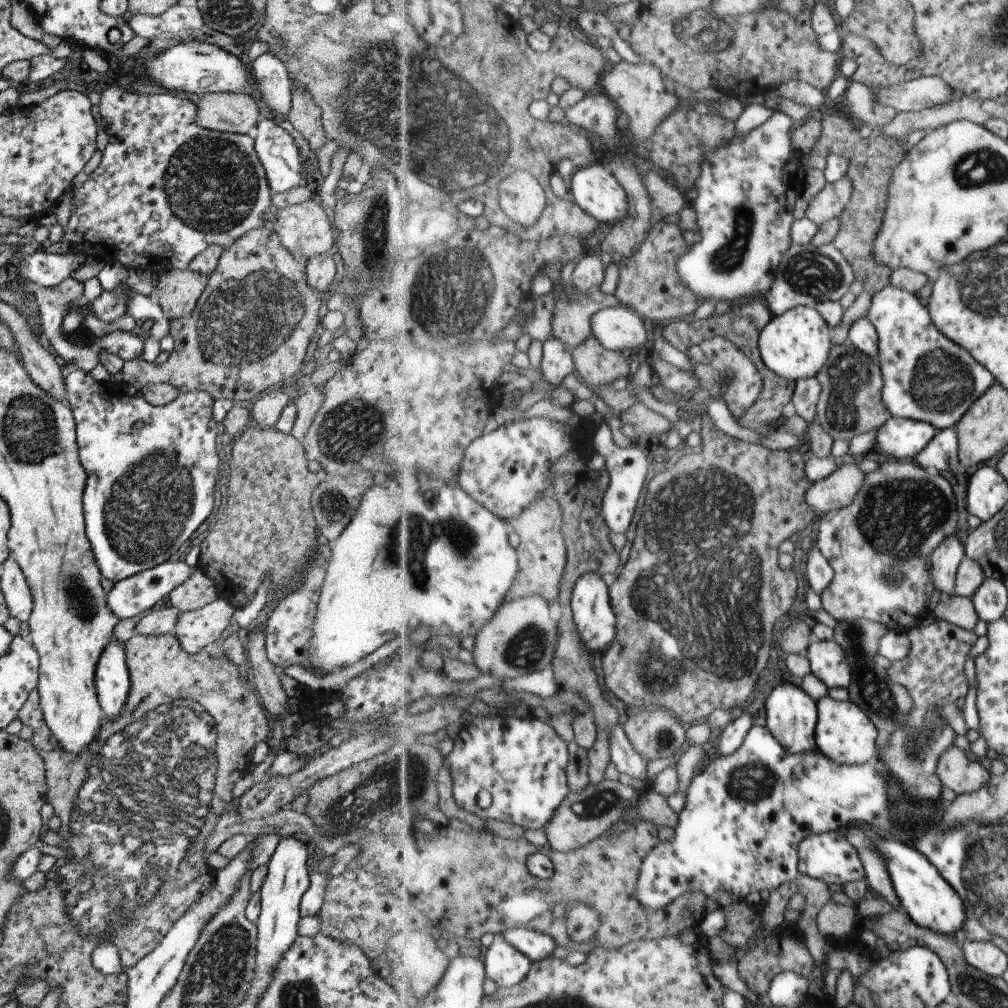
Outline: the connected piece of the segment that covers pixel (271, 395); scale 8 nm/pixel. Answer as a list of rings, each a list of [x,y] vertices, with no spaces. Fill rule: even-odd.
[[[280,388],[264,394],[251,410],[253,425],[259,428],[274,428],[284,407],[290,403],[289,394]]]

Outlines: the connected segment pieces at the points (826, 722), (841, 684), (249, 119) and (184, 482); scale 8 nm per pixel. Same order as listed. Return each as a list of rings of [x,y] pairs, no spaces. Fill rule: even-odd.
[[[827,696],[819,700],[820,722],[817,726],[817,744],[836,762],[849,765],[865,765],[879,758],[879,728],[873,718],[851,698],[848,701],[836,700]]]
[[[834,638],[814,640],[809,649],[813,669],[830,688],[846,688],[855,680],[853,666],[847,650]]]
[[[206,93],[197,103],[196,122],[208,130],[247,135],[259,123],[256,98],[246,93]]]
[[[67,370],[65,372],[65,387],[67,388],[67,398],[65,402],[72,409],[76,423],[77,443],[79,446],[79,459],[87,474],[87,481],[84,489],[84,518],[86,518],[86,536],[90,540],[92,552],[96,556],[102,576],[117,583],[119,580],[131,577],[152,567],[158,566],[169,560],[172,554],[176,554],[182,544],[196,532],[196,529],[214,510],[214,484],[219,473],[218,467],[222,464],[218,457],[216,448],[216,424],[213,417],[213,399],[207,392],[194,391],[180,393],[171,403],[164,406],[152,406],[135,386],[122,381],[112,382],[97,381],[92,373],[85,373],[83,370]],[[142,420],[144,427],[136,429],[134,424]]]

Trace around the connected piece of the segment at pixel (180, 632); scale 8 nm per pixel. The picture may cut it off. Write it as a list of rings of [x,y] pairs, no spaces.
[[[218,598],[201,609],[179,612],[173,634],[184,652],[199,653],[204,646],[217,643],[235,610],[226,599]]]

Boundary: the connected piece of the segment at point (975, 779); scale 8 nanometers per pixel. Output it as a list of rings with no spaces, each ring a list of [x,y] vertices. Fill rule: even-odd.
[[[955,746],[940,761],[939,775],[945,786],[958,795],[981,791],[994,776],[980,759]]]

